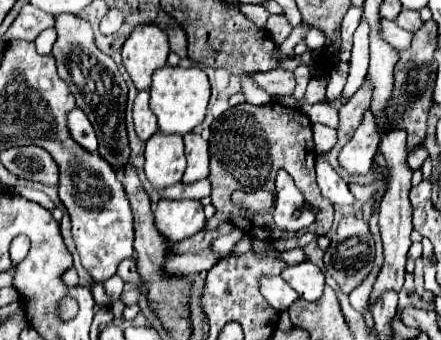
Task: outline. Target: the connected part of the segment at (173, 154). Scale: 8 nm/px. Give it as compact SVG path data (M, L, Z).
M154 133L146 143L146 177L154 189L162 191L178 183L186 169L184 143L180 135Z

